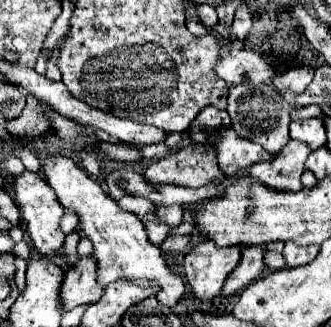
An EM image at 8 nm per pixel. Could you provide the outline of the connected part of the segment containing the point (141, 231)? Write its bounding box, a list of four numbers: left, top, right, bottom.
[43,155,185,307]

